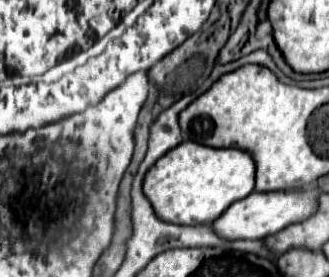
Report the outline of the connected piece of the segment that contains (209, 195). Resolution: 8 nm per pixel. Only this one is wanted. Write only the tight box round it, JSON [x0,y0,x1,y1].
[142,140,254,226]

